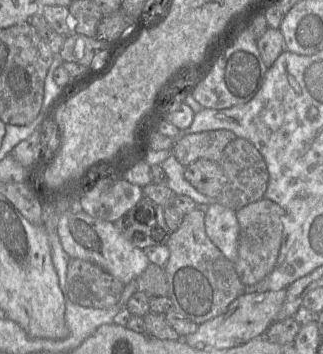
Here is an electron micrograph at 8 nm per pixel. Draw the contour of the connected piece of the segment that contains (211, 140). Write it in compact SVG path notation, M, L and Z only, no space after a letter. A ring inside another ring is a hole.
M224 129L188 134L181 139L173 139L173 154L179 163L185 167L199 159L219 162L226 146L236 138L237 136L234 132Z

